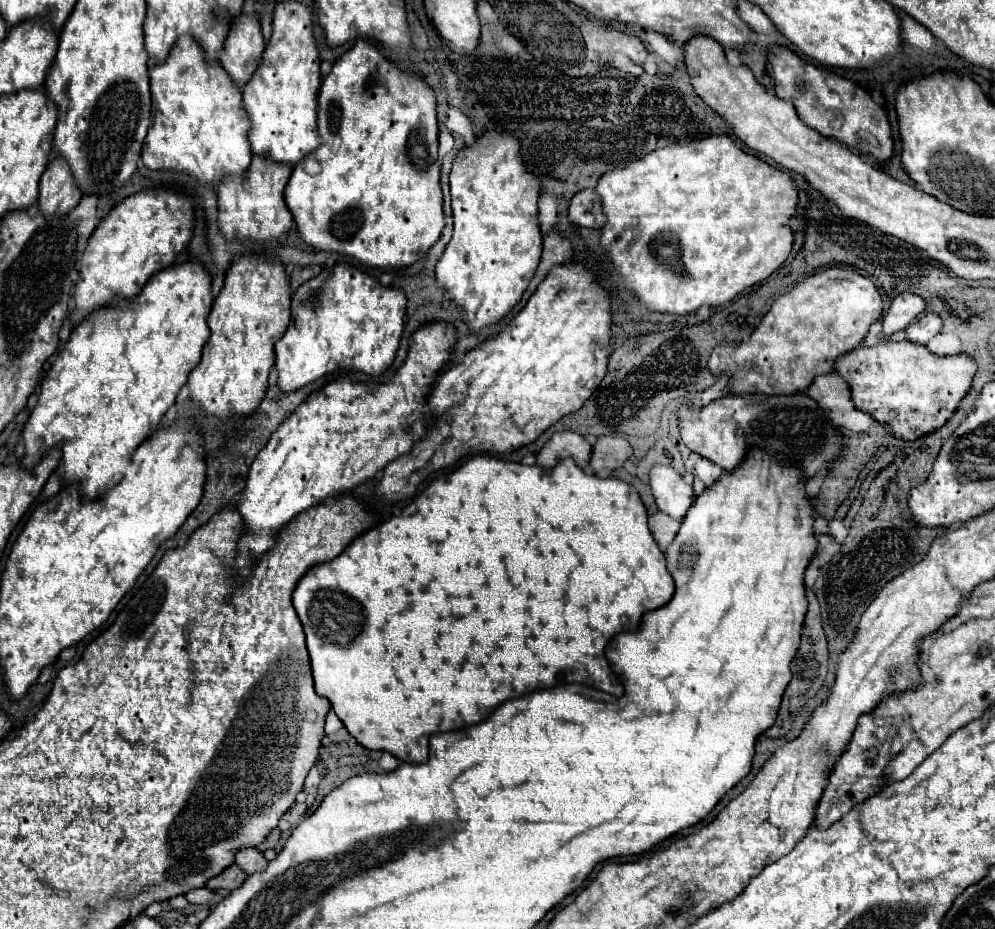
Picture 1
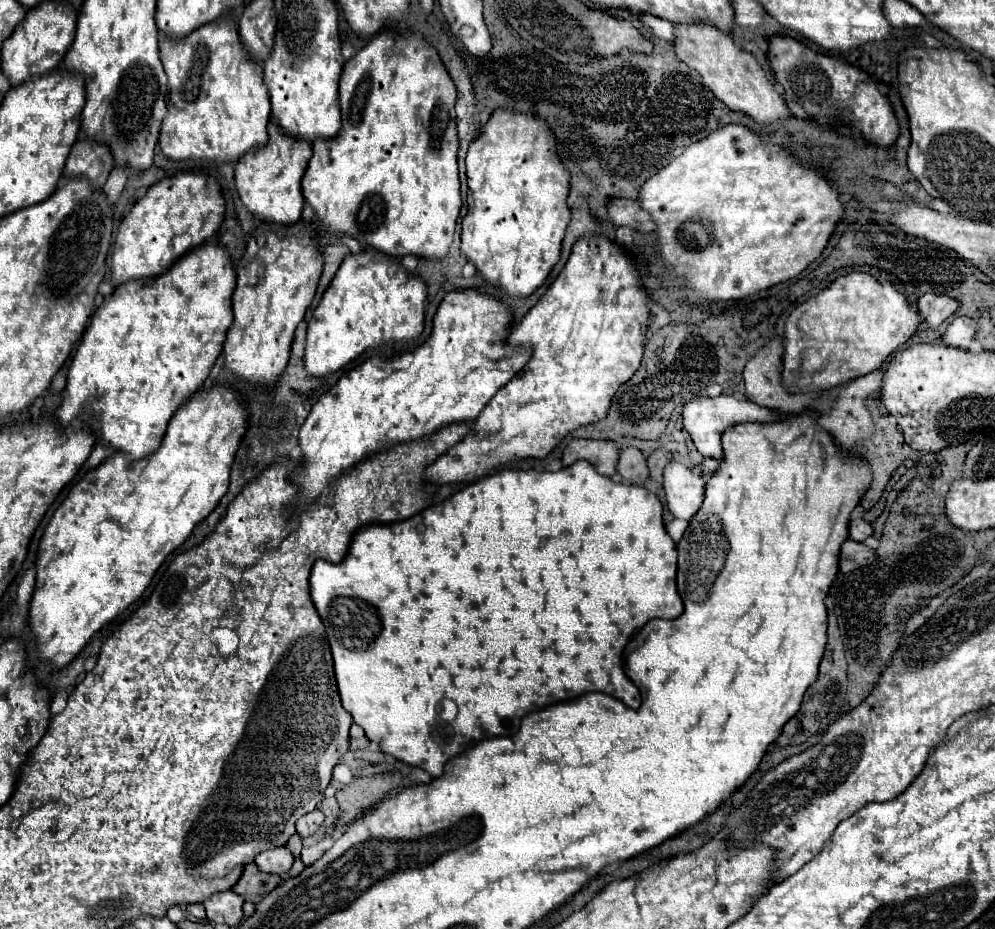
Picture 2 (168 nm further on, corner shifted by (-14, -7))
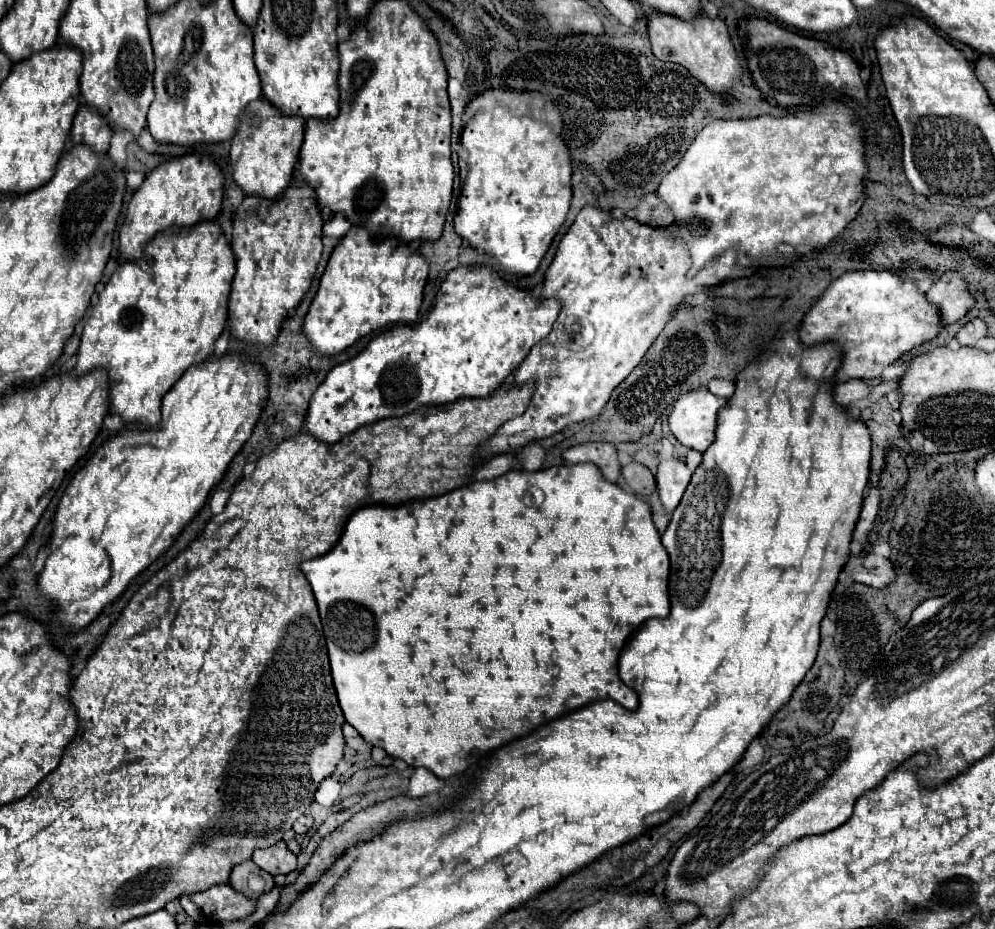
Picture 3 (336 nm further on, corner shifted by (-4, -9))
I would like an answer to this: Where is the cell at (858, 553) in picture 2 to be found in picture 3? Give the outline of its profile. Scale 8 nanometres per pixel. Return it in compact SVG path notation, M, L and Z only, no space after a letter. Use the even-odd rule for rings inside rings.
M867 552L865 556L851 556L845 566L845 572L855 582L867 584L873 588L887 588L897 578L891 560L877 556L873 552Z

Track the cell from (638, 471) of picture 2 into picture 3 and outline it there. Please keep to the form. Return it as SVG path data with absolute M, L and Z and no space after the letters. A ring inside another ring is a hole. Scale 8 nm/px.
M637 462L627 464L623 468L623 478L625 478L627 486L639 496L651 496L655 490L655 476L643 464L637 464Z

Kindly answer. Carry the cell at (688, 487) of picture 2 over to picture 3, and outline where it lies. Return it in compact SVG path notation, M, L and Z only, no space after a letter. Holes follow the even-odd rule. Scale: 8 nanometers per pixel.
M677 458L661 460L655 478L657 478L657 490L663 506L669 512L673 512L689 484L691 470L685 466L683 460L677 460Z

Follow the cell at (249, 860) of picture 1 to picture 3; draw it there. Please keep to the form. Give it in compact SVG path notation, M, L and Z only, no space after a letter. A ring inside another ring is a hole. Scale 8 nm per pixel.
M281 840L281 842L273 844L273 846L257 848L253 852L253 862L261 870L277 876L277 874L289 874L289 872L293 872L295 866L297 866L297 856L287 848L285 840Z

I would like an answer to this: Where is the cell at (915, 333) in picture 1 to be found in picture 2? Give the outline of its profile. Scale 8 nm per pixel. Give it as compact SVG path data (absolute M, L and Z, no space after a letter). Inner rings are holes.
M957 316L947 326L945 334L941 336L941 342L947 346L955 346L955 348L967 348L969 342L973 340L975 332L977 332L977 324L971 318Z

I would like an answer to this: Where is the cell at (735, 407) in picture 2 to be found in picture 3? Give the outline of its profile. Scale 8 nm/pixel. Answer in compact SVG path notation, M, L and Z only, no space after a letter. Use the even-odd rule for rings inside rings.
M709 390L683 394L669 414L669 430L683 446L705 452L715 440L717 412L723 406L727 406L727 400L711 394Z

